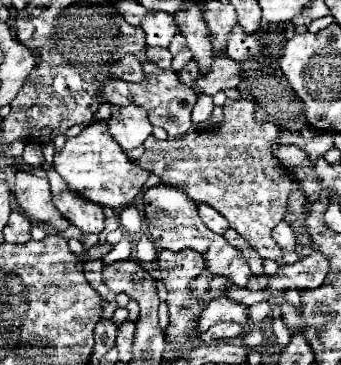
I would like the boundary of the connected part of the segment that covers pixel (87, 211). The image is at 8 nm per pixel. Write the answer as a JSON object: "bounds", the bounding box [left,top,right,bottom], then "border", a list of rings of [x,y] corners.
{"bounds":[40,158,104,234],"border":[[[42,158],[40,164],[46,171],[48,182],[50,183],[52,202],[60,210],[64,218],[68,218],[74,226],[78,226],[82,232],[92,232],[100,234],[104,230],[104,212],[100,206],[80,200],[74,192],[66,188],[66,183],[56,170]]]}

